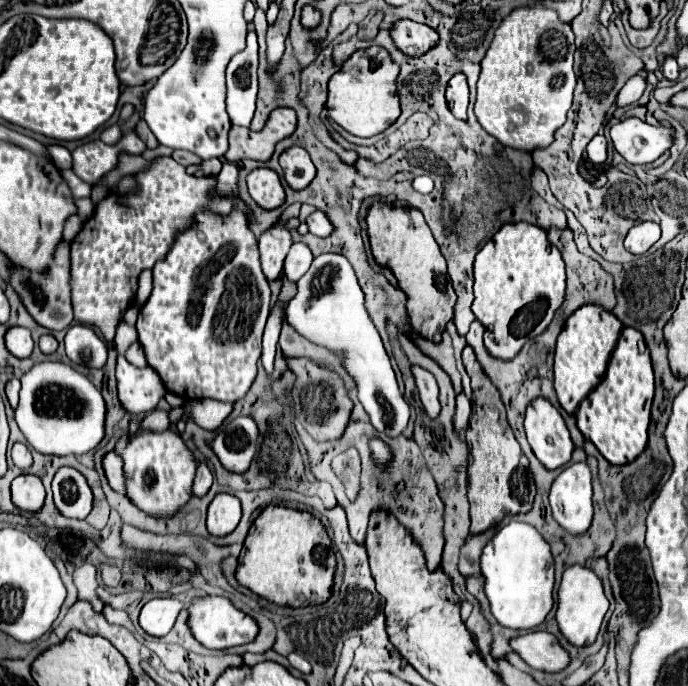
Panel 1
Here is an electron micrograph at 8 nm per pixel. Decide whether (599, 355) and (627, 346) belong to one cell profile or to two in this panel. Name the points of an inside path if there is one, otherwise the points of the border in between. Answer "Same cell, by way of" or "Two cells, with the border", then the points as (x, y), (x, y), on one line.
Two cells, with the border (575, 415), (582, 400), (604, 379), (610, 358), (618, 343), (623, 327)

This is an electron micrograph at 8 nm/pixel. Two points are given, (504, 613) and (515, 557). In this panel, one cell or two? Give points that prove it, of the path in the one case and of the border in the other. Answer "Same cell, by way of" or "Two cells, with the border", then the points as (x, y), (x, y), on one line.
Same cell, by way of (512, 585)

